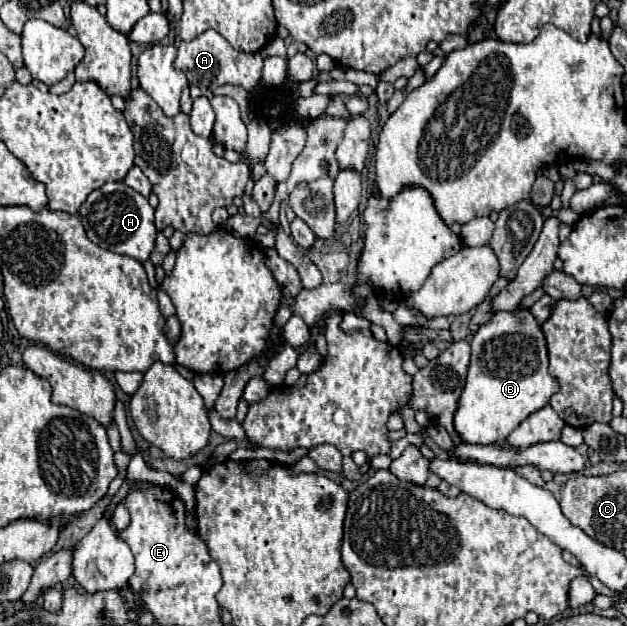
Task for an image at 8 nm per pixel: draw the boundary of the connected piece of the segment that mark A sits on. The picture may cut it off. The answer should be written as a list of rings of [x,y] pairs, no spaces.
[[[208,30],[202,36],[198,36],[196,40],[182,42],[178,46],[174,66],[178,70],[184,70],[188,82],[198,86],[200,90],[208,90],[208,88],[214,90],[216,86],[222,86],[222,84],[238,84],[238,86],[242,86],[250,92],[252,88],[258,86],[258,82],[262,78],[262,62],[264,62],[262,54],[258,54],[258,52],[256,54],[238,52],[216,30]]]

